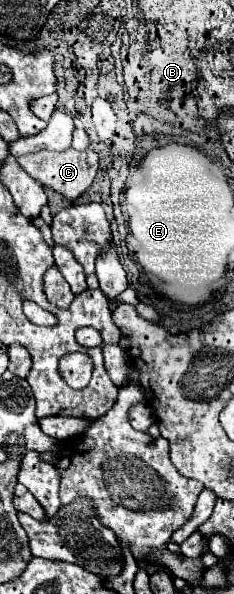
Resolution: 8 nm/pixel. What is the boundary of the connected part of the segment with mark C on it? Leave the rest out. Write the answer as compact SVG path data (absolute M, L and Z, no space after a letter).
M68 148L62 152L40 150L34 154L18 156L16 160L22 166L22 170L26 170L36 182L40 182L44 188L50 188L62 194L66 200L76 200L82 192L86 192L94 182L96 170L98 170L98 154L94 150L84 150L84 152L78 152L74 148Z

